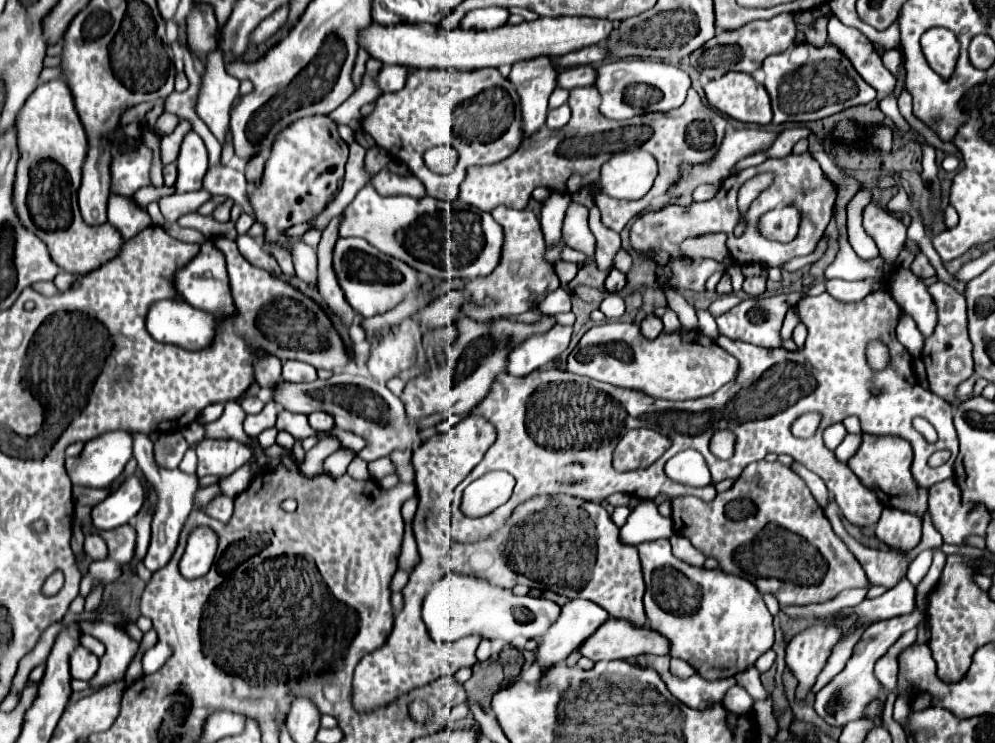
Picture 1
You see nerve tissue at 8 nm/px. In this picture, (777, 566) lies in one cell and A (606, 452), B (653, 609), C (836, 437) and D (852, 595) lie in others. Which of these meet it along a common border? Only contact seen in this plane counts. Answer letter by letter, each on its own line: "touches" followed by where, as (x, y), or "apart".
A: touches (696, 496)
B: touches (743, 577)
C: apart
D: touches (827, 600)

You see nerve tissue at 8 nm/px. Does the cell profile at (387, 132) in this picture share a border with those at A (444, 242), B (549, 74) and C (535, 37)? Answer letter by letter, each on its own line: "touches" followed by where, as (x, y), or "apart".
A: touches (442, 198)
B: touches (519, 103)
C: touches (453, 69)

